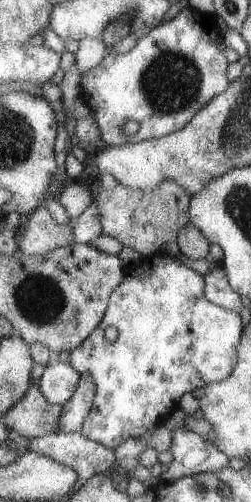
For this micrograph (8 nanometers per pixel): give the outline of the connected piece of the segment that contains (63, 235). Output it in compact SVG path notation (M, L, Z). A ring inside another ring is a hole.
M44 205L34 209L29 216L21 230L23 234L18 254L45 255L51 250L74 244L72 224L56 224Z

